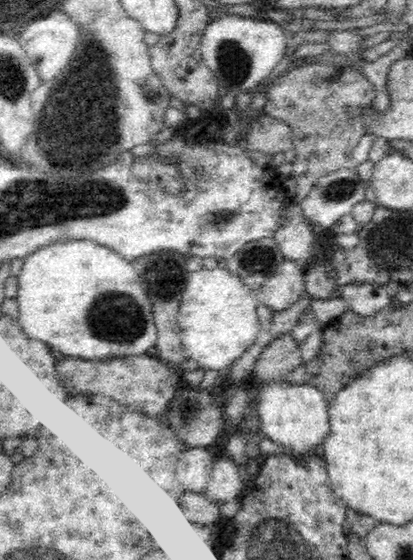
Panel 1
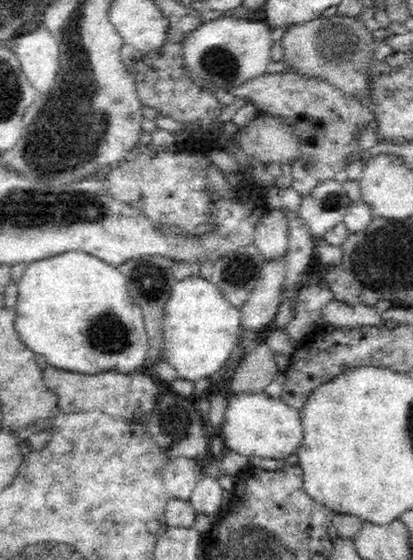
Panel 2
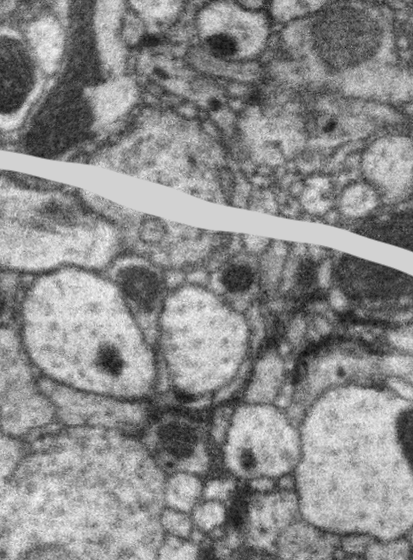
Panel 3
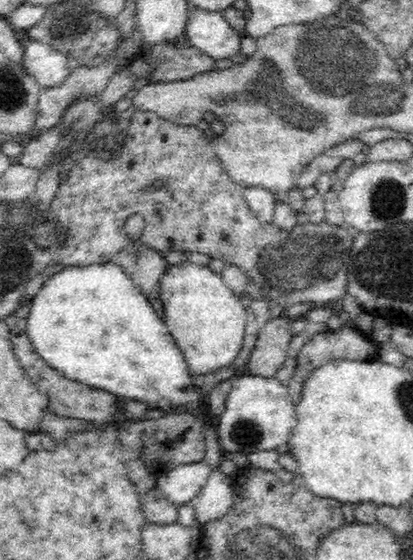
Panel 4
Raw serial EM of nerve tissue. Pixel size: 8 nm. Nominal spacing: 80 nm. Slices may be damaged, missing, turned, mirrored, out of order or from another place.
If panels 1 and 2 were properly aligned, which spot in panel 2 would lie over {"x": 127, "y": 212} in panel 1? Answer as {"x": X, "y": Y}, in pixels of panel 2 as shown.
{"x": 116, "y": 225}

